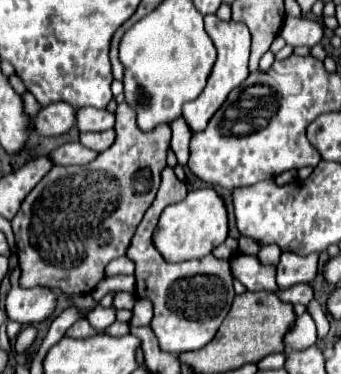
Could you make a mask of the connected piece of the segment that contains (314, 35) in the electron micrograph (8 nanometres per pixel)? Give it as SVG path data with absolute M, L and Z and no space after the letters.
M287 17L279 35L287 41L287 45L313 47L323 39L323 23L309 17Z

